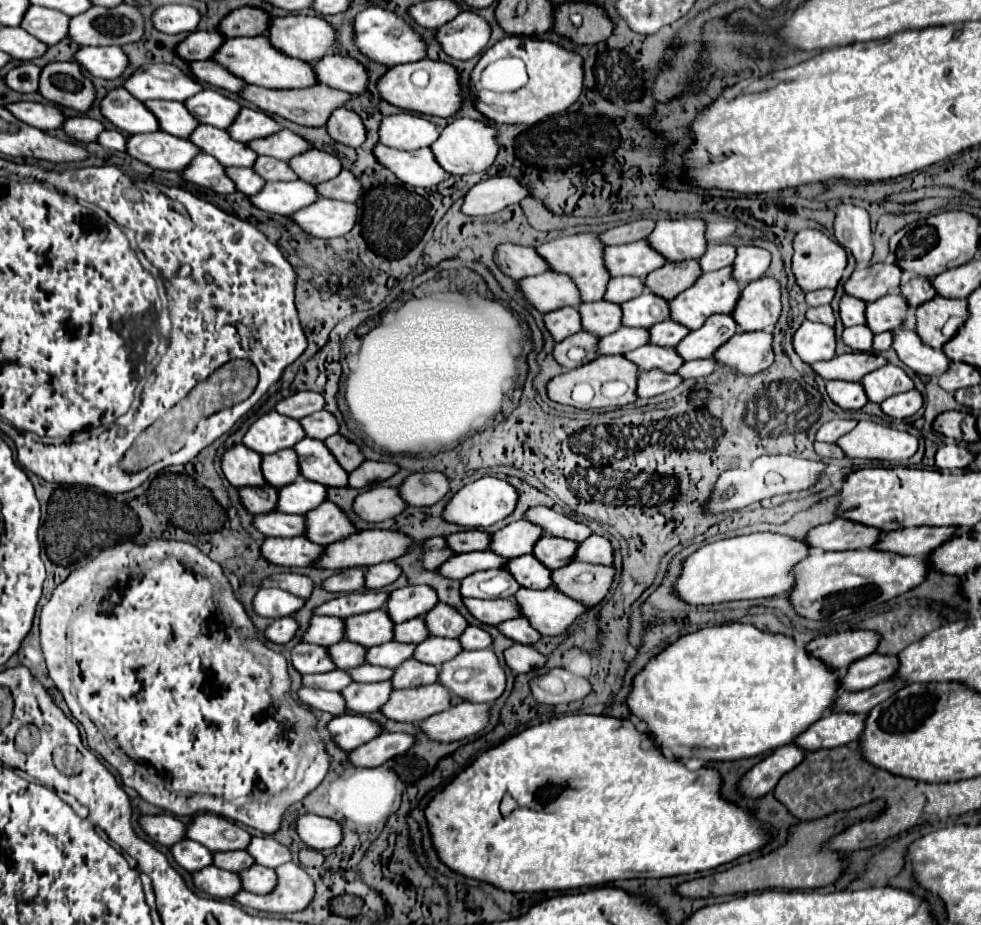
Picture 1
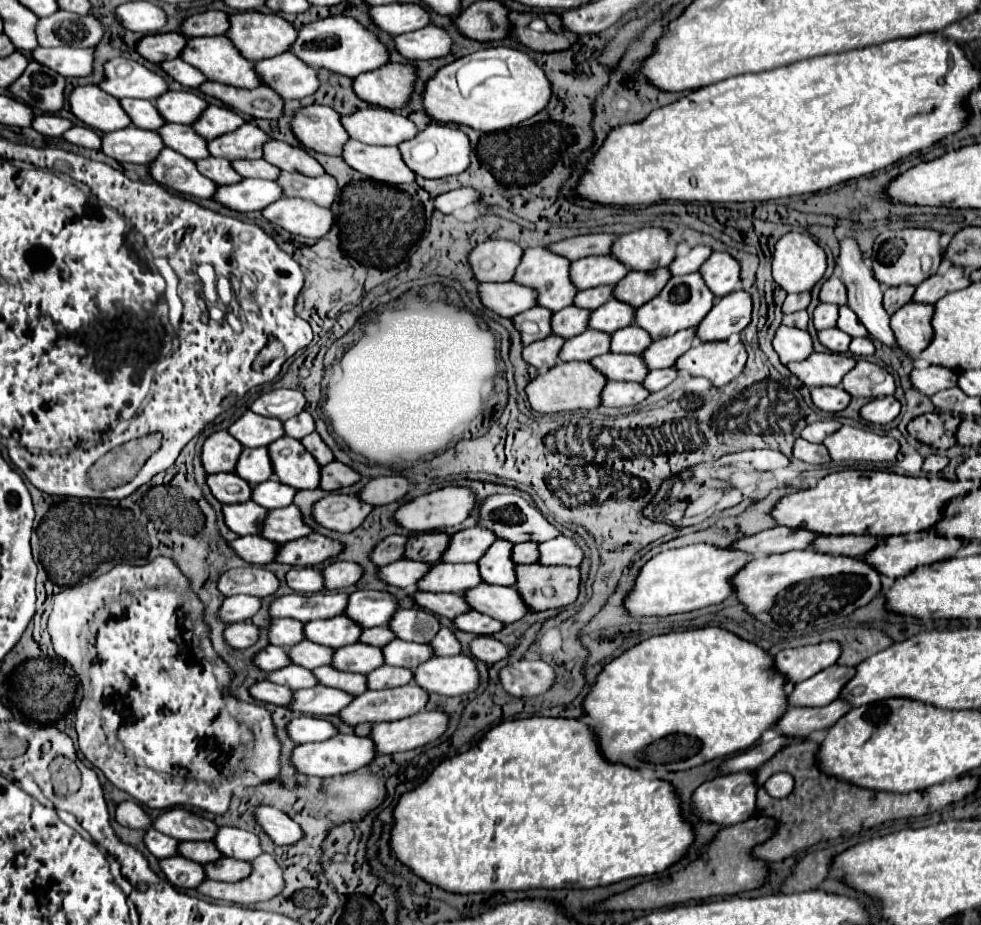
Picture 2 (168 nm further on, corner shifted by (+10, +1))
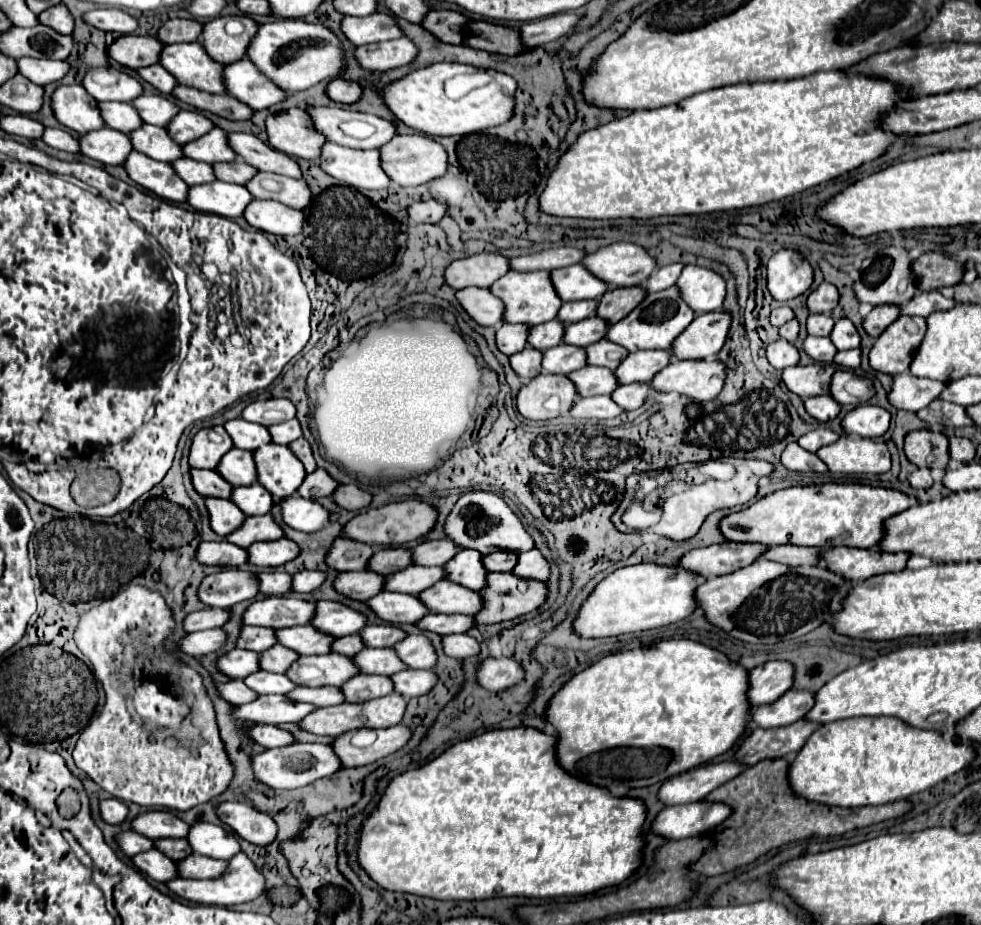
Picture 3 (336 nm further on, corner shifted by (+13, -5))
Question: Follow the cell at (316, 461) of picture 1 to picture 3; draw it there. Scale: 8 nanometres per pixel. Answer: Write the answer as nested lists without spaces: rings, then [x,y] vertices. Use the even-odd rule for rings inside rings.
[[[267,443],[265,447],[259,447],[253,457],[257,463],[259,483],[275,499],[283,499],[297,493],[297,489],[307,477],[305,467],[301,467],[301,461],[285,445]]]

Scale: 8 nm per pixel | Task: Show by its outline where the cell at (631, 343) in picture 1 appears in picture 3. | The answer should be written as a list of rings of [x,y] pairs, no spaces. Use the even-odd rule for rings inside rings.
[[[561,343],[543,353],[543,373],[569,375],[575,369],[585,367],[585,349]]]

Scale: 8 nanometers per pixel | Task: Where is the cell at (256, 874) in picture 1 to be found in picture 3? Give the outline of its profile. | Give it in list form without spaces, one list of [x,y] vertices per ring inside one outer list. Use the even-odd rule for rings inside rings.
[[[193,853],[187,859],[179,861],[177,867],[179,867],[179,877],[213,879],[213,877],[221,877],[223,871],[227,871],[227,861],[219,861],[219,859]]]

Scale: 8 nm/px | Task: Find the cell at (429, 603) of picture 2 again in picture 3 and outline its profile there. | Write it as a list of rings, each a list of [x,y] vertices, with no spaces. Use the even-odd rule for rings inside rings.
[[[383,591],[367,601],[367,605],[383,619],[393,625],[399,623],[417,623],[425,615],[429,615],[429,609],[425,609],[423,603],[419,603],[417,597],[405,595],[405,593],[391,593]]]

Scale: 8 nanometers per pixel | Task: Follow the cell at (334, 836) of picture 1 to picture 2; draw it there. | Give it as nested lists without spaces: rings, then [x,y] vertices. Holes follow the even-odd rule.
[[[260,805],[254,809],[254,819],[260,825],[260,829],[276,843],[276,845],[292,845],[298,839],[302,839],[302,829],[296,825],[294,819],[290,819],[286,813]]]

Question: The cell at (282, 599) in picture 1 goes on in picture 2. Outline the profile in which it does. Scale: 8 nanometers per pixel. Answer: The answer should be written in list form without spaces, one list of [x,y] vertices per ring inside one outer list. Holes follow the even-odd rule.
[[[234,595],[234,597],[224,599],[222,607],[218,609],[218,617],[224,623],[238,623],[238,621],[250,619],[258,609],[260,609],[260,599],[258,597]]]

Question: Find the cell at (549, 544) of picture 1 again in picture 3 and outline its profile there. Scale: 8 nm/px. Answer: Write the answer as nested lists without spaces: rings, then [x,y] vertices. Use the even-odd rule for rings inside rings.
[[[497,551],[497,553],[491,553],[491,555],[485,555],[483,557],[483,563],[485,563],[485,569],[487,571],[513,571],[513,567],[517,565],[517,553],[511,553],[511,551]]]

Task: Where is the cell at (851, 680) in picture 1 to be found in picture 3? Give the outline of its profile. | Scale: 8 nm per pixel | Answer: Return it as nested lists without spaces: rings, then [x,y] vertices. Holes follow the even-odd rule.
[[[787,691],[777,701],[761,705],[753,713],[753,721],[759,727],[783,727],[791,725],[807,715],[813,709],[815,693],[813,691]]]

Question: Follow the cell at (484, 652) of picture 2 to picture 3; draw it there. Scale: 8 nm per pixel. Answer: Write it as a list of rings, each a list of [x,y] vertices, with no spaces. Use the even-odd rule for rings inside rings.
[[[445,635],[443,637],[443,649],[453,659],[469,659],[477,657],[481,653],[481,645],[477,639],[469,635]]]

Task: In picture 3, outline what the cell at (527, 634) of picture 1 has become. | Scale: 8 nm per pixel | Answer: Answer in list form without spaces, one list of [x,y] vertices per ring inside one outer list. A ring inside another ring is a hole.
[[[427,615],[417,623],[421,629],[439,633],[439,635],[451,635],[451,633],[467,633],[475,627],[475,619],[469,615]]]

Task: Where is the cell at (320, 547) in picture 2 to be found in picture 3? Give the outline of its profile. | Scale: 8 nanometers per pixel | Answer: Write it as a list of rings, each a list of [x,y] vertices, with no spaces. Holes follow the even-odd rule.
[[[277,539],[277,541],[263,541],[263,543],[255,543],[249,549],[249,563],[257,565],[257,567],[281,567],[289,561],[293,561],[301,549],[297,547],[297,543],[293,543],[291,539]]]

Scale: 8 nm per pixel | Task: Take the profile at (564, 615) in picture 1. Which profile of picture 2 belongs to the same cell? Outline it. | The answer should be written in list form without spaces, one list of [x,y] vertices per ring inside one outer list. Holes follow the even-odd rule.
[[[480,583],[472,589],[466,589],[462,595],[470,609],[498,619],[502,623],[514,623],[528,613],[526,605],[520,601],[520,593],[516,593],[514,587]]]

